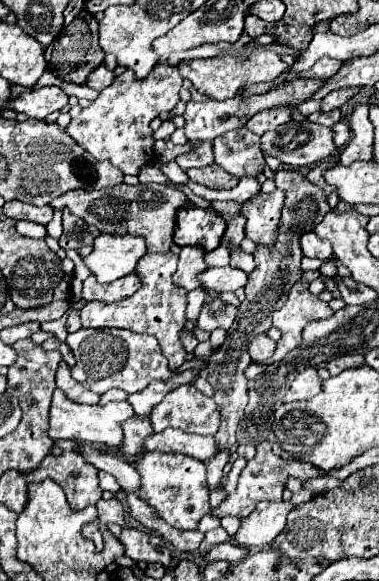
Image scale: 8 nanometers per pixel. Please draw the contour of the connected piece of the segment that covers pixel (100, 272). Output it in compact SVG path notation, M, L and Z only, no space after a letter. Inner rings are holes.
M99 235L93 243L93 251L83 257L87 269L99 283L111 283L127 273L135 271L137 261L147 253L143 237L133 235Z

